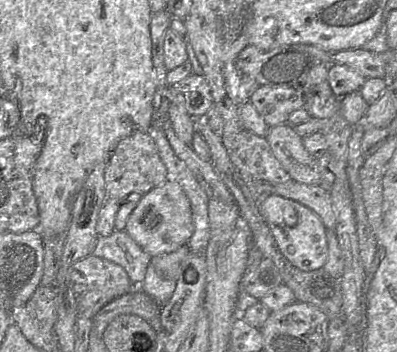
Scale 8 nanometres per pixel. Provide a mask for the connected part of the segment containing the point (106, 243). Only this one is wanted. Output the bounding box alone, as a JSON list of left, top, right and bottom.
[92,229,152,287]

